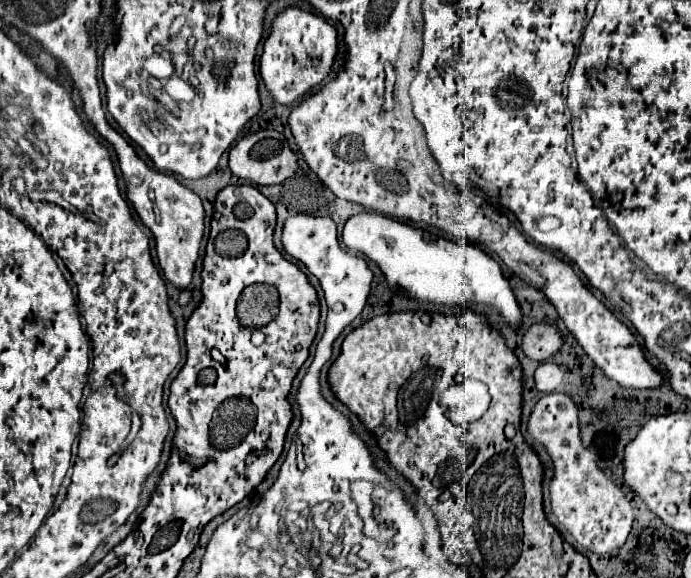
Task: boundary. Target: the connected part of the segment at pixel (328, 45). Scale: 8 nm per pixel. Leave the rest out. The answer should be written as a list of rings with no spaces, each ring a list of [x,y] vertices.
[[[291,7],[273,21],[273,31],[267,37],[263,55],[259,59],[259,73],[277,103],[293,105],[329,75],[335,57],[337,57],[335,27],[329,25],[319,15],[309,15],[297,7]]]

